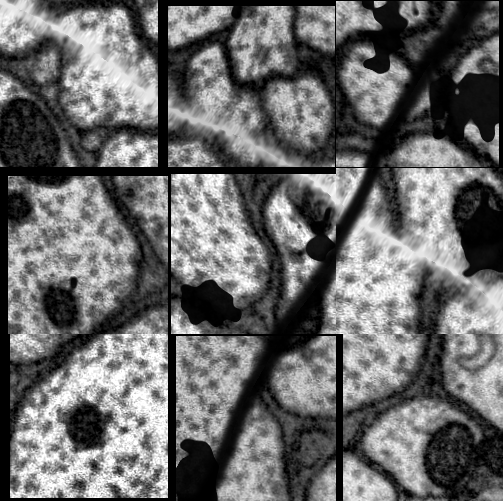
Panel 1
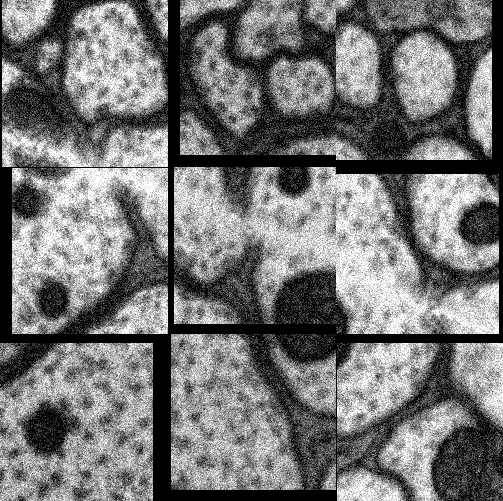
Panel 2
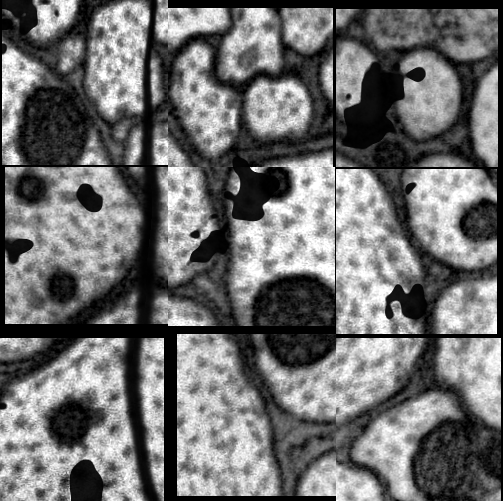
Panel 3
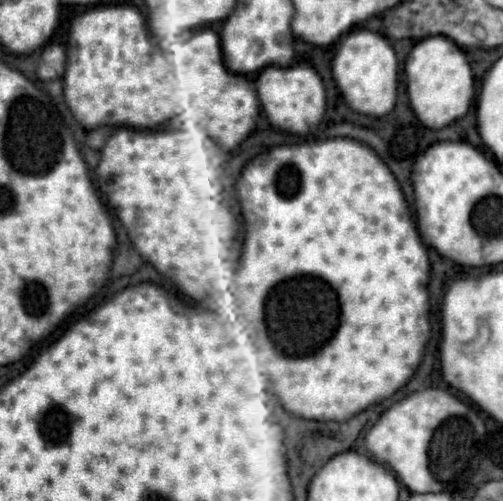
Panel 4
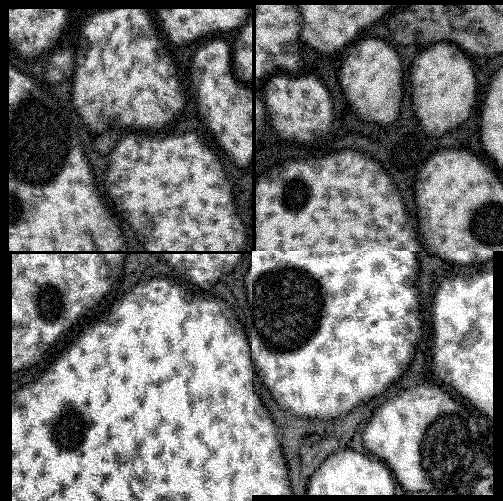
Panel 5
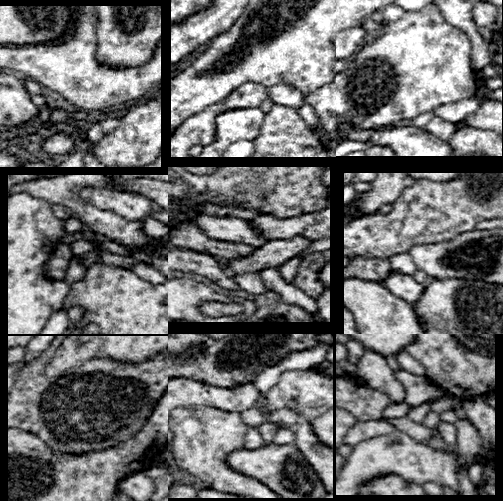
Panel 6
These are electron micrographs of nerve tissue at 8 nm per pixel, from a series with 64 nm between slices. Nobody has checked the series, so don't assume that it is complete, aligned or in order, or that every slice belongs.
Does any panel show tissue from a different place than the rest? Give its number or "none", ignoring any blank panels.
6

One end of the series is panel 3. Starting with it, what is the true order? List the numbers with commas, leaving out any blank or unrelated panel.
3, 2, 5, 4, 1

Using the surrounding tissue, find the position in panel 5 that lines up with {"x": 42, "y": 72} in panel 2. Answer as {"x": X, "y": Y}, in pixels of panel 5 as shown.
{"x": 53, "y": 83}

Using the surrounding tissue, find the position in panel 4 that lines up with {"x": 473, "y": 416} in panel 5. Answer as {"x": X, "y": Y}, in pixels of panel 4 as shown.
{"x": 482, "y": 417}

